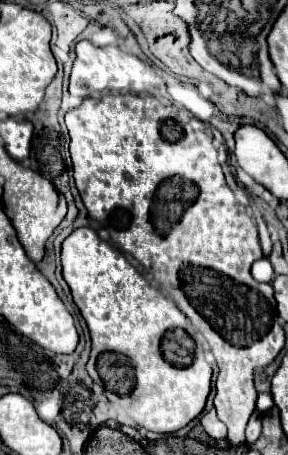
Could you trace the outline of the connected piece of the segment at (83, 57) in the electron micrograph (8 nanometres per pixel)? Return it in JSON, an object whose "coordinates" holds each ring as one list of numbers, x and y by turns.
{"coordinates":[[78,41,76,43,76,59,70,75,70,95,76,97,90,97,94,91,104,89,128,89,132,93,150,93,160,95,164,89,162,77,146,63,142,63,138,57,120,51,118,47,94,47,90,41]]}

